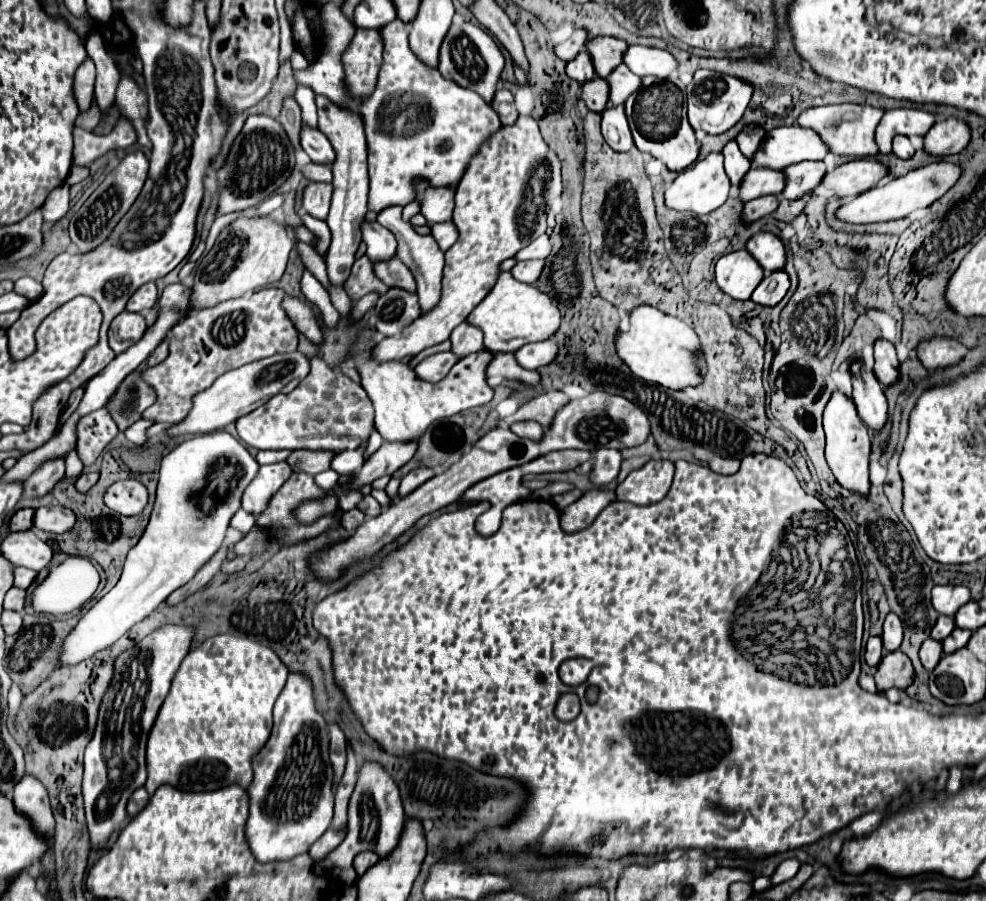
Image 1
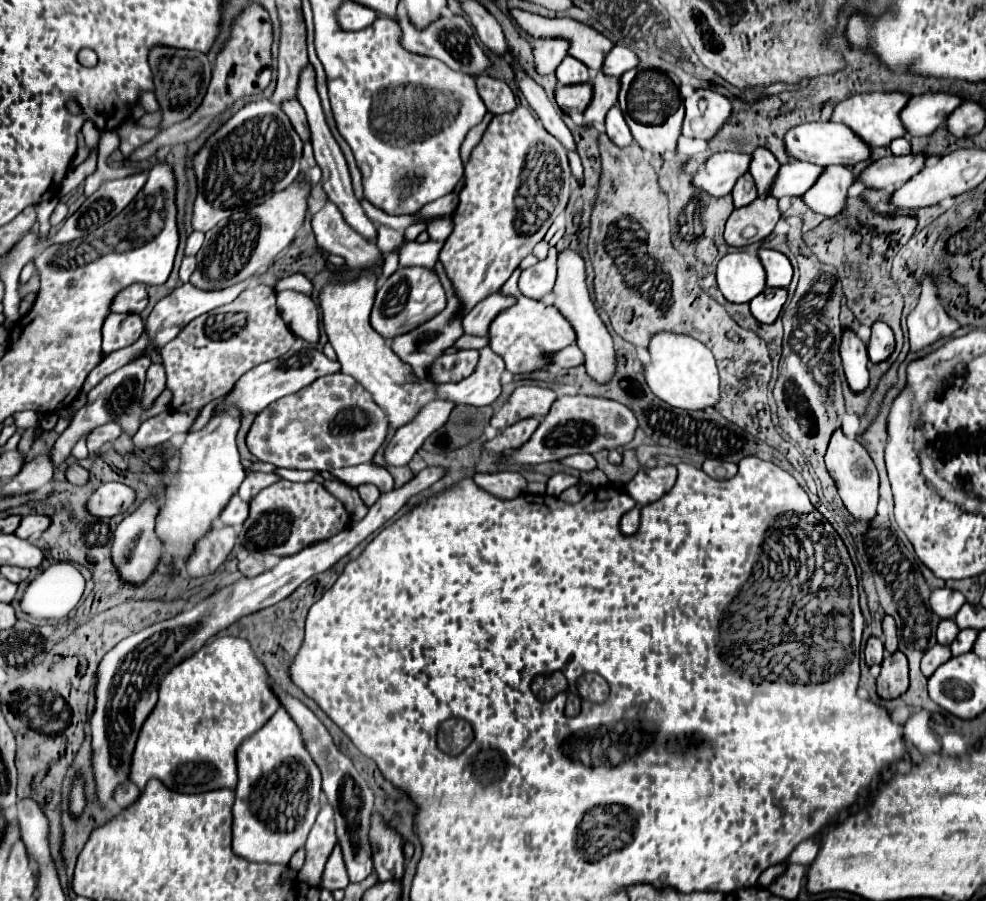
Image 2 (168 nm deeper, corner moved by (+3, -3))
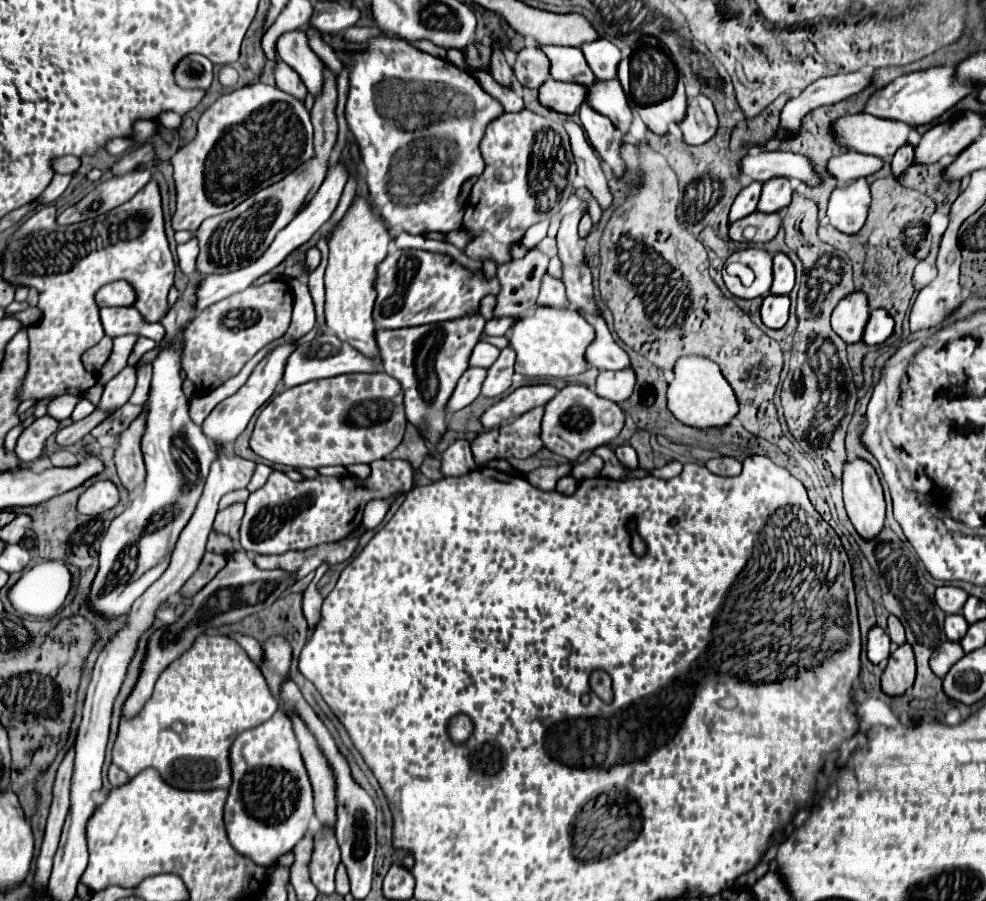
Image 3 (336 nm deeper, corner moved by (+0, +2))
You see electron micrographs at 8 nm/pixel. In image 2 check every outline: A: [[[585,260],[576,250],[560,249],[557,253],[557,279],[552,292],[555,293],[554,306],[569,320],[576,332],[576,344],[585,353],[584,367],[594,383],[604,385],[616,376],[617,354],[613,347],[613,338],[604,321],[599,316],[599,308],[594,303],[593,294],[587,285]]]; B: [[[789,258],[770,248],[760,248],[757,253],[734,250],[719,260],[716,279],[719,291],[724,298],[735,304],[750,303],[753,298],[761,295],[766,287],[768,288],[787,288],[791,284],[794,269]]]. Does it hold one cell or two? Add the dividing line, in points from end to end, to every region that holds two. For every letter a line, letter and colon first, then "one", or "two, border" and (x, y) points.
A: one
B: two, border (757, 253), (764, 269), (766, 286)

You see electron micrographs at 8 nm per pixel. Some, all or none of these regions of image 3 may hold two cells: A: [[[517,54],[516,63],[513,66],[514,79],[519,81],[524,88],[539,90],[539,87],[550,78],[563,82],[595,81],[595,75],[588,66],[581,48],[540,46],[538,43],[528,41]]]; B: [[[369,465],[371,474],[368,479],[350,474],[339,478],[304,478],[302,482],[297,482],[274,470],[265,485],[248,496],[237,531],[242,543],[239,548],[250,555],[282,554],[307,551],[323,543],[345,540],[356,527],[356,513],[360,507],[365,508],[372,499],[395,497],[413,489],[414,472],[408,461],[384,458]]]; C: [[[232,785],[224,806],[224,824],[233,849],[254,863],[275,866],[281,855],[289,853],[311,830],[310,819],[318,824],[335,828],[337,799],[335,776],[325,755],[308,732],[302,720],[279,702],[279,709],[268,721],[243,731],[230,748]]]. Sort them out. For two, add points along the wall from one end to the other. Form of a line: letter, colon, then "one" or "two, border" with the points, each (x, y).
A: two, border (542, 46), (541, 49), (550, 64), (549, 74), (551, 77)
B: one
C: two, border (279, 709), (292, 722), (299, 752), (311, 784), (315, 818)

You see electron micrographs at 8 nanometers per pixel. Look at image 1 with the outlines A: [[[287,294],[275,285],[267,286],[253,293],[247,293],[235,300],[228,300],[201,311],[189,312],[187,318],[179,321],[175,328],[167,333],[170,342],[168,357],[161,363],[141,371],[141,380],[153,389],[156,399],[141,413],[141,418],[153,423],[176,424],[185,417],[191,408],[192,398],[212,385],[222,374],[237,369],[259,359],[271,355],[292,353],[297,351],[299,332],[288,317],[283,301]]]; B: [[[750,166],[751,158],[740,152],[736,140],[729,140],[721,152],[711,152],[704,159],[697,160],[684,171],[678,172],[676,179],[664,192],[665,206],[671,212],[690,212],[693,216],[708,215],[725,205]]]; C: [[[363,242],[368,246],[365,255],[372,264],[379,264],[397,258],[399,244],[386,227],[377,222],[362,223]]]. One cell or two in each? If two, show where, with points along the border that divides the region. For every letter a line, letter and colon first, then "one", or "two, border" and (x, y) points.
A: one
B: two, border (721, 152), (723, 168), (732, 189)
C: one

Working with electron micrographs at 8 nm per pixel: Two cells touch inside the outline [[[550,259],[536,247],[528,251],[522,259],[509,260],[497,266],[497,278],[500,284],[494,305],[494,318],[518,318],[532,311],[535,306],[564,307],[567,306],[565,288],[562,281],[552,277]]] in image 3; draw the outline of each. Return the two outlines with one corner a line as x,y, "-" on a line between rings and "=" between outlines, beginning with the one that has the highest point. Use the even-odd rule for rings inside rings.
536,247
528,251
522,259
509,260
508,263
497,266
497,278
500,284
494,305
494,318
504,317
518,318
524,313
532,311
537,306
537,298
540,290
541,280
550,269
550,259
=
550,271
541,280
537,305
557,308
567,306
564,285
560,279
552,277

